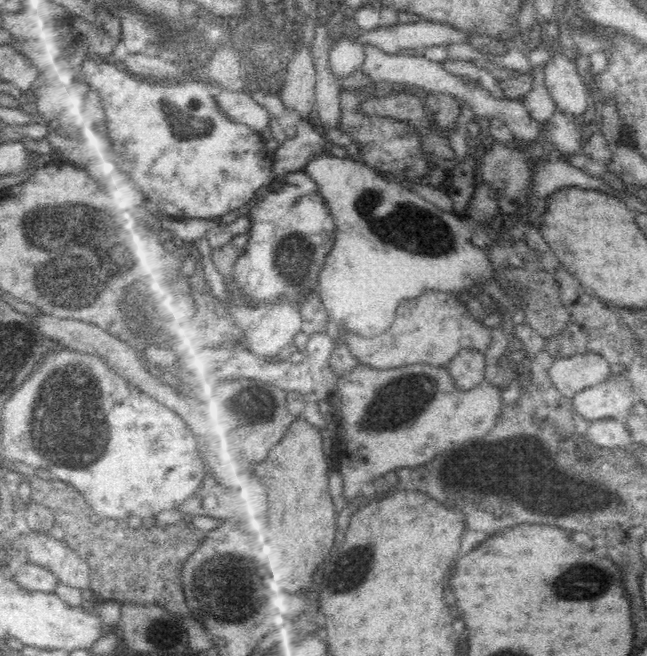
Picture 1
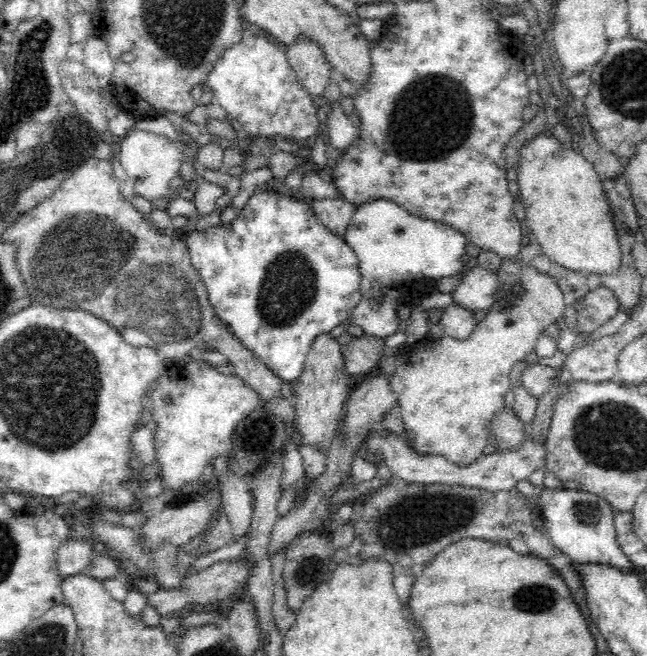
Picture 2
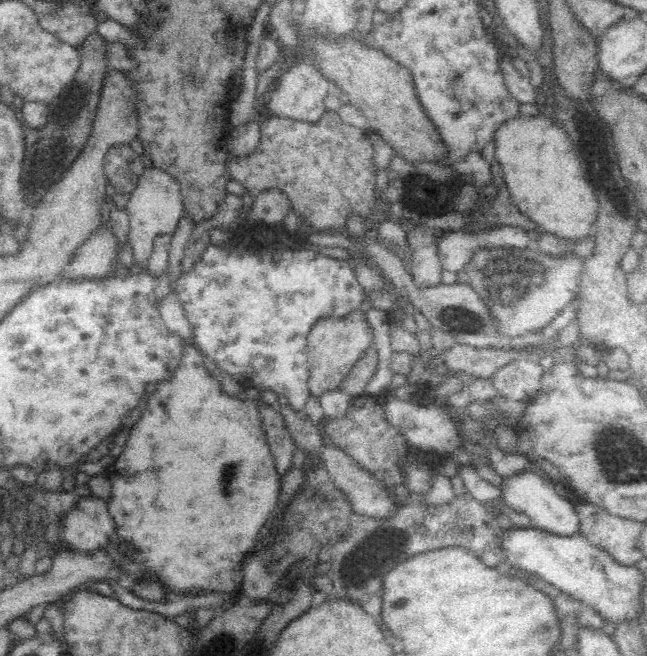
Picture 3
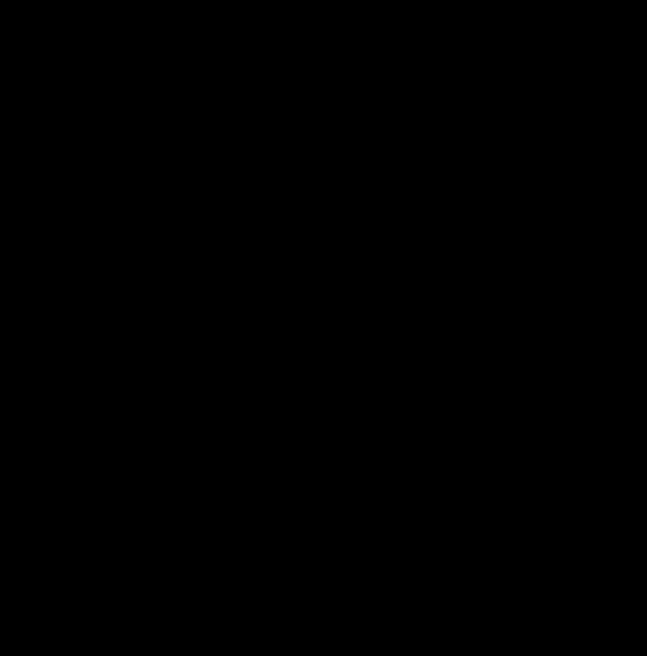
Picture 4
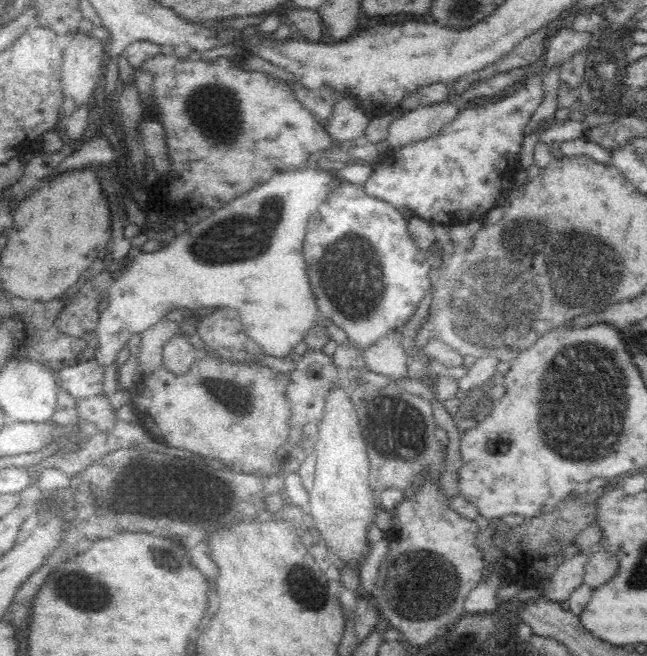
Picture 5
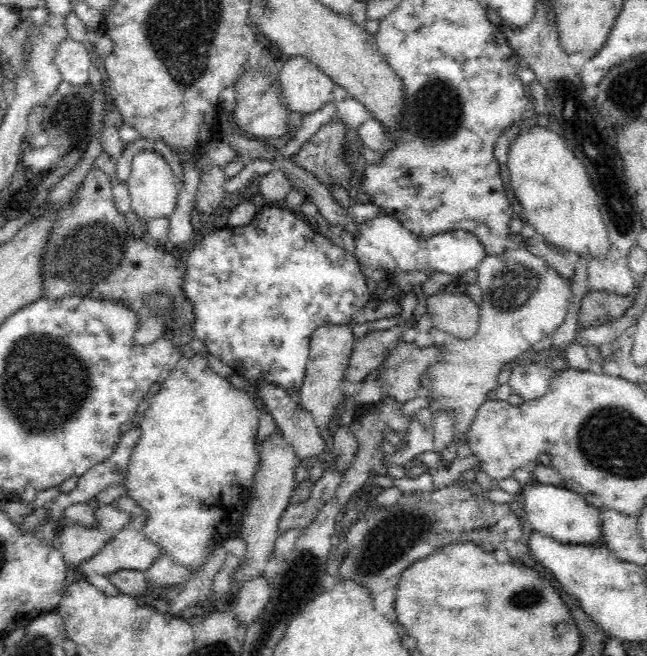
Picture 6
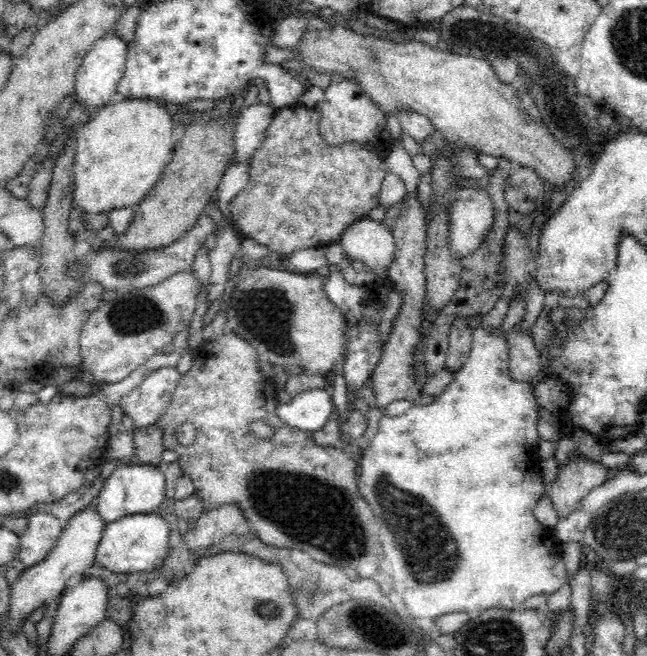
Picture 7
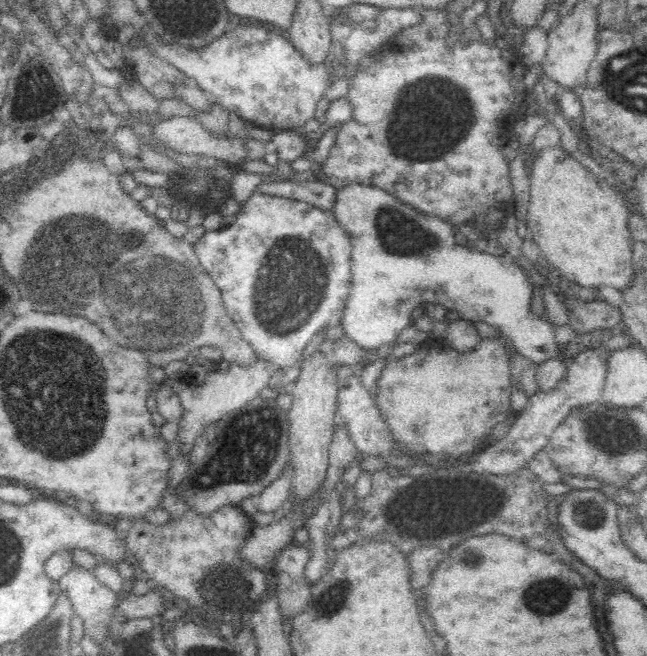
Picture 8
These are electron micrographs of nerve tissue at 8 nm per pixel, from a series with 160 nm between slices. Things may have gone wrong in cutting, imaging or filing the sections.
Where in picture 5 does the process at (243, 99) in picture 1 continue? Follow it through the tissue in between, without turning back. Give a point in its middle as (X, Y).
(428, 122)

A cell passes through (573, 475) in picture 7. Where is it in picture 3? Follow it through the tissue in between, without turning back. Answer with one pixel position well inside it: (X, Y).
(85, 529)

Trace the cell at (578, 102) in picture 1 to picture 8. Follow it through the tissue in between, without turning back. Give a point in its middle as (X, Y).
(573, 45)

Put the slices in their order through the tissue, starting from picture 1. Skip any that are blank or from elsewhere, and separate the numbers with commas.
1, 5, 8, 2, 6, 3, 7

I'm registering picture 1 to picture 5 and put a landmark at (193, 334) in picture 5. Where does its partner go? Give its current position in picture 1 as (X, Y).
(451, 329)

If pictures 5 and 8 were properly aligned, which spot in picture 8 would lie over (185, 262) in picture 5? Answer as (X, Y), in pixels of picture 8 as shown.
(461, 262)

